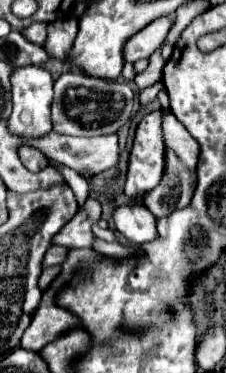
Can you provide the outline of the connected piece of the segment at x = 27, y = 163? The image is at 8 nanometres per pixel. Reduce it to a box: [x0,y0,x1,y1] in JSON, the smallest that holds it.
[18,145,46,173]

